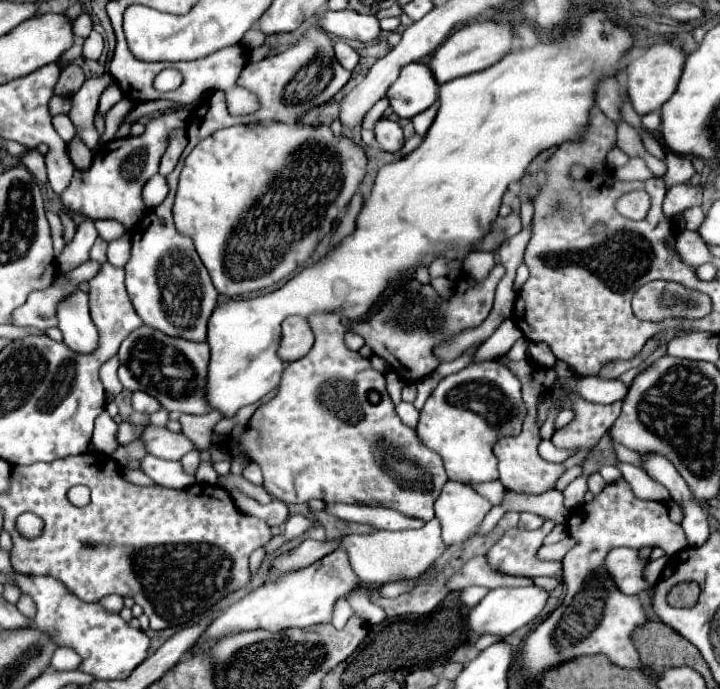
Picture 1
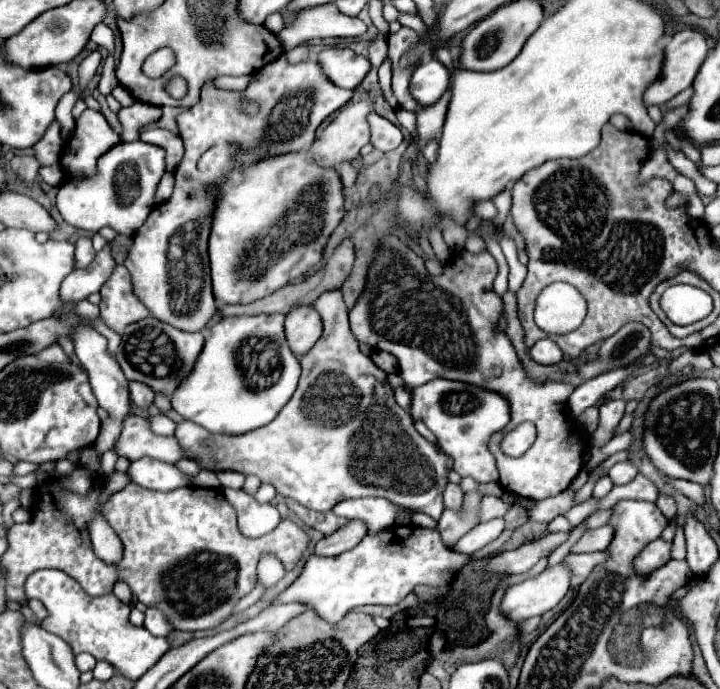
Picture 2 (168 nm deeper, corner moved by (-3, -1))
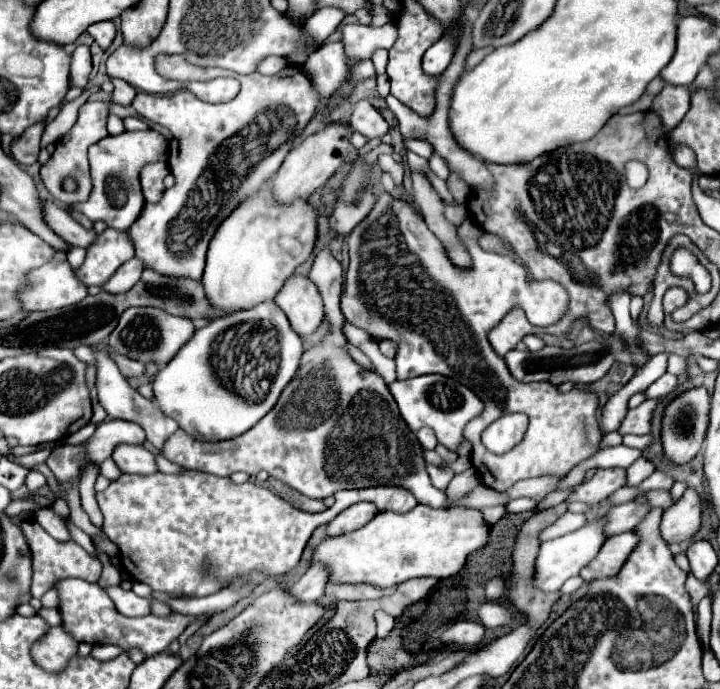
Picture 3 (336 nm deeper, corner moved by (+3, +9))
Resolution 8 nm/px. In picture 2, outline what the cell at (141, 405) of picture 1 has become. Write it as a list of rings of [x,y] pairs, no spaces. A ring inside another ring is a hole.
[[[130,382],[130,398],[132,398],[132,402],[134,402],[136,406],[146,408],[146,406],[150,406],[152,400],[154,400],[154,390],[148,388],[148,386],[142,384],[142,382]]]

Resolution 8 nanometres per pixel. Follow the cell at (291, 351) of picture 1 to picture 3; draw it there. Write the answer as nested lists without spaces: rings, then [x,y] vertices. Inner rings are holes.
[[[290,276],[274,302],[284,310],[290,326],[302,338],[310,336],[322,324],[322,298],[316,286],[304,276]]]

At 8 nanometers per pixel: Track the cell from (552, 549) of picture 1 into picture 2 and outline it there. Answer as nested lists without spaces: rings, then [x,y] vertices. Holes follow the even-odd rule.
[[[610,524],[596,528],[596,530],[586,530],[584,536],[572,546],[572,552],[598,552],[606,550],[614,538],[614,528]]]

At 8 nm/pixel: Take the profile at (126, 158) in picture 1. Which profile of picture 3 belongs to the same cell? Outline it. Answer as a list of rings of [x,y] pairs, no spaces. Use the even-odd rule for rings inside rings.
[[[156,130],[122,132],[118,136],[106,136],[92,144],[88,150],[92,168],[92,192],[86,202],[72,204],[70,208],[84,214],[92,222],[102,220],[114,230],[126,230],[142,212],[144,196],[138,180],[138,172],[152,162],[164,160],[168,154],[168,140]]]

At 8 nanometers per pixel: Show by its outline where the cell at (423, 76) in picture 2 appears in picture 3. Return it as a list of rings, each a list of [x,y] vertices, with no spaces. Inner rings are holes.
[[[444,34],[434,46],[430,46],[422,58],[422,70],[428,76],[438,76],[446,70],[454,56],[454,36]]]

